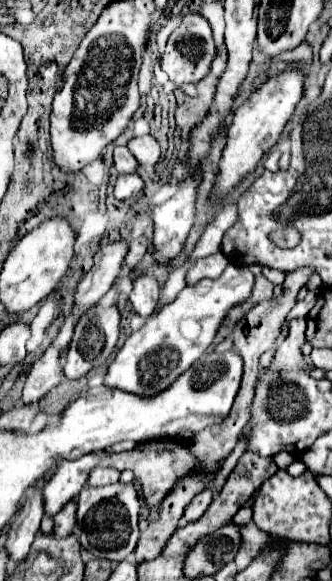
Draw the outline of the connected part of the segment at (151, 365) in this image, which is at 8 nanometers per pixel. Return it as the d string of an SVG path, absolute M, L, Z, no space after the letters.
M229 263L217 279L203 279L197 285L185 287L171 303L163 305L159 313L151 315L139 331L127 337L115 361L109 365L105 385L137 395L155 395L169 387L211 347L229 311L251 297L253 285L255 275L249 267Z

